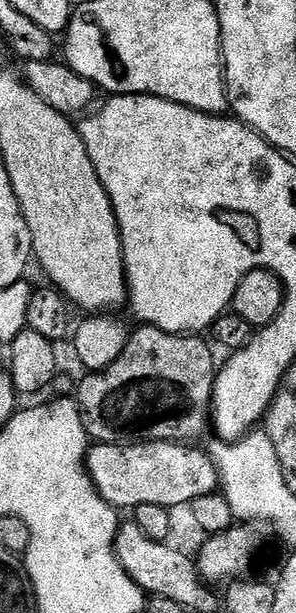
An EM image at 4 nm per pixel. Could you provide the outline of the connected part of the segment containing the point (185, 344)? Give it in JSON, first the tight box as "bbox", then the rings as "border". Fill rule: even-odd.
{"bbox":[76,325,216,444],"border":[[[142,325],[137,328],[139,331],[129,336],[127,338],[126,344],[124,345],[124,349],[120,353],[120,357],[116,357],[112,361],[112,365],[108,365],[103,369],[103,371],[97,372],[97,373],[86,373],[83,374],[82,384],[78,387],[78,395],[76,394],[76,402],[78,404],[78,411],[82,415],[82,420],[84,421],[84,429],[86,430],[87,435],[90,436],[91,440],[93,440],[94,443],[185,443],[189,444],[191,441],[198,441],[198,438],[201,437],[202,434],[205,433],[206,427],[208,431],[208,424],[211,422],[212,419],[212,404],[214,402],[214,377],[216,374],[216,363],[214,367],[214,355],[212,352],[210,352],[211,344],[207,342],[205,343],[204,340],[202,340],[202,337],[199,337],[197,334],[191,333],[188,335],[173,335],[172,333],[168,333],[164,329],[160,329],[159,327],[151,327],[149,325]]]}

